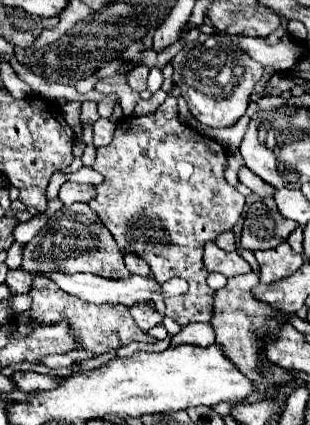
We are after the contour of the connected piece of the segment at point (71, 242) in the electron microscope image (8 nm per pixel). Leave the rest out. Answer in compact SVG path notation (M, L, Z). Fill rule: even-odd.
M76 202L58 210L42 230L24 246L22 270L26 272L90 272L104 278L130 278L124 266L124 256L110 230L98 220L98 214L84 202Z

